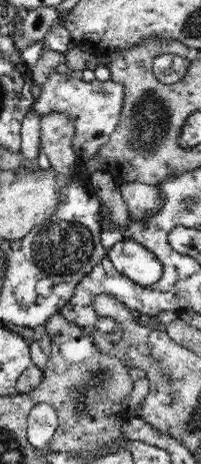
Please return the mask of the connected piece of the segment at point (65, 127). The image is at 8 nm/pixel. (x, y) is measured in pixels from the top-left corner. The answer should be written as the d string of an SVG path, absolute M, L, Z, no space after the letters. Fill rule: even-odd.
M50 112L40 118L40 139L44 154L61 174L73 174L76 155L73 149L75 125L65 113Z

